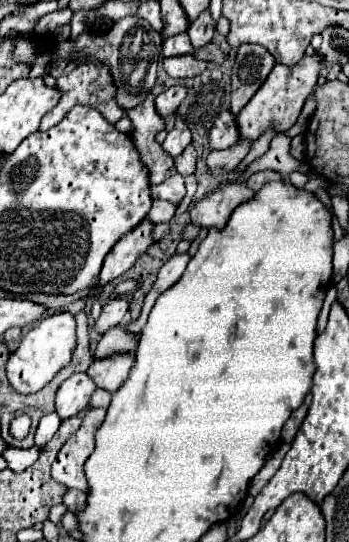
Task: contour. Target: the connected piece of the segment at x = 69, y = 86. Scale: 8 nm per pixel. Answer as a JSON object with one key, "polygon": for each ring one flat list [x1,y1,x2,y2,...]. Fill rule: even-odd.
{"polygon":[[73,61,65,67,65,71,61,73,61,77,57,79,57,87,61,91,61,99,59,103,55,105,55,109,51,109,43,121,41,121,41,131,47,131,51,129,53,125,57,125,75,105,87,105,87,107,93,107,97,109,107,121,111,121,113,125,123,117,123,109,117,105,117,99,115,99,115,85,113,85,113,79,111,79,111,73,105,65,101,63,79,63,79,61]]}

